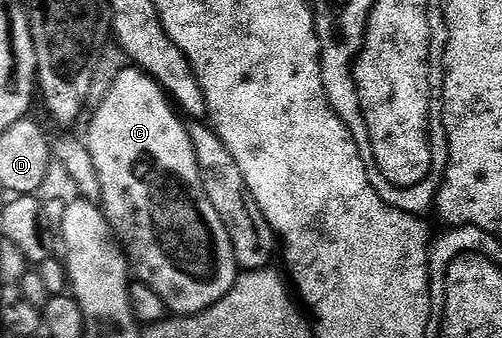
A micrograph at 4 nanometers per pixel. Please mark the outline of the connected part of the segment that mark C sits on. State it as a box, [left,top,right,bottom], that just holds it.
[86,68,238,315]

